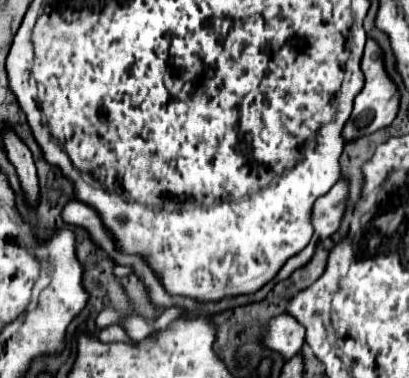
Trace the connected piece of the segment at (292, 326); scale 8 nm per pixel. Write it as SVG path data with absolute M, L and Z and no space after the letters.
M282 314L270 320L266 336L264 336L264 344L270 350L280 352L288 360L302 350L304 332L306 332L304 326L300 326L296 318L292 318L290 314Z

